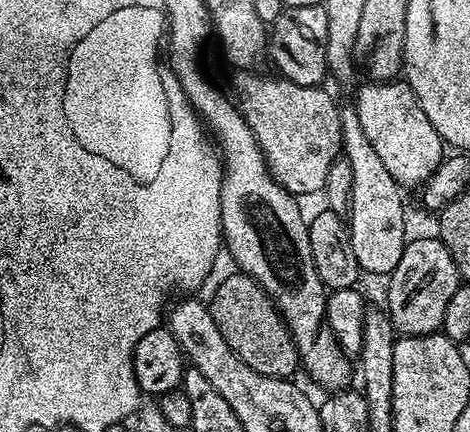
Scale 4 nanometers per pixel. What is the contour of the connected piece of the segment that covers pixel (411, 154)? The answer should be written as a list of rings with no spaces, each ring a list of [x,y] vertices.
[[[403,79],[368,81],[357,91],[354,104],[358,123],[362,123],[362,131],[366,131],[366,139],[370,139],[386,171],[390,171],[402,187],[423,186],[444,160],[446,146],[438,131],[434,131],[434,123],[426,119],[426,111],[422,111],[408,82]]]

